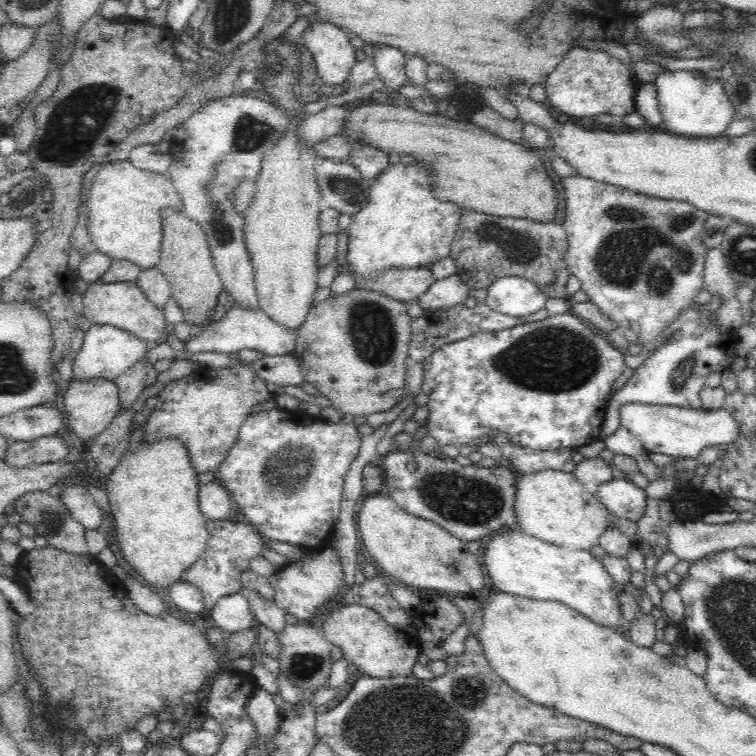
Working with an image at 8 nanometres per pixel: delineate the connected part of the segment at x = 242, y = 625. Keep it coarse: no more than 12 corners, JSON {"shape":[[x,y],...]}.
{"shape":[[239,592],[221,596],[211,615],[230,634],[258,623]]}

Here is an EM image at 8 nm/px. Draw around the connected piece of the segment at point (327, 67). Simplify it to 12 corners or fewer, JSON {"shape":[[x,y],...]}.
{"shape":[[311,19],[300,43],[324,84],[357,61],[344,29]]}

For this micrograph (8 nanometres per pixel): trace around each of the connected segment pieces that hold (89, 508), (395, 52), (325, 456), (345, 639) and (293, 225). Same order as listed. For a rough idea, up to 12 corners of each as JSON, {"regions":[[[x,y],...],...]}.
{"regions":[[[82,486],[59,499],[76,522],[99,528],[103,511]],[[379,46],[373,61],[377,80],[388,92],[407,85],[407,56]],[[252,413],[217,482],[266,542],[330,545],[361,435]],[[340,605],[318,632],[372,678],[412,675],[417,637]],[[295,128],[264,154],[244,212],[260,309],[298,330],[322,200]]]}

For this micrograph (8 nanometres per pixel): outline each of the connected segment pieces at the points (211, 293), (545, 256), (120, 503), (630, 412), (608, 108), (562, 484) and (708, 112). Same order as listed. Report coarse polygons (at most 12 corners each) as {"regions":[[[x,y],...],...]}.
{"regions":[[[160,210],[157,269],[185,320],[208,324],[223,289],[204,229]],[[465,210],[449,257],[469,288],[531,280],[566,298],[554,221]],[[177,438],[128,449],[106,484],[111,540],[167,590],[207,546]],[[626,403],[618,410],[649,452],[698,457],[732,444],[732,414]],[[572,47],[542,82],[569,116],[635,111],[640,81],[608,53]],[[572,474],[519,475],[522,532],[589,551],[608,528],[629,537]],[[702,73],[651,80],[664,130],[720,136],[736,118],[724,87]]]}

